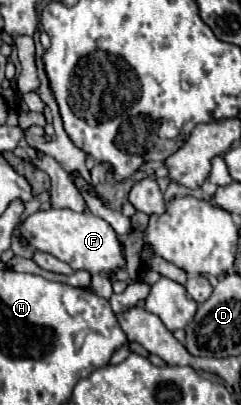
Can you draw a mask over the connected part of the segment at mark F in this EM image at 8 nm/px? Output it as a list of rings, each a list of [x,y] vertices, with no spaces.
[[[47,210],[47,212],[35,212],[33,216],[29,216],[23,226],[21,226],[21,236],[35,248],[47,254],[53,254],[55,258],[59,258],[61,262],[67,262],[73,270],[87,270],[91,274],[109,274],[109,272],[117,272],[117,270],[125,270],[127,262],[123,258],[121,252],[121,242],[115,234],[115,230],[101,218],[93,216],[89,210],[87,212],[73,212],[73,210]]]

